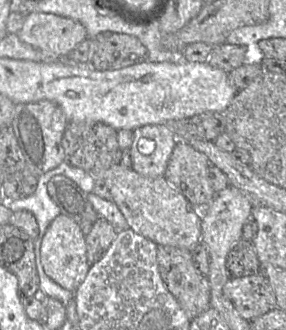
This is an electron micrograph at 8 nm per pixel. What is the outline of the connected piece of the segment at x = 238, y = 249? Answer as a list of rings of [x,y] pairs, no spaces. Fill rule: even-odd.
[[[240,239],[228,252],[226,269],[231,278],[252,276],[262,273],[256,250],[252,241]]]

